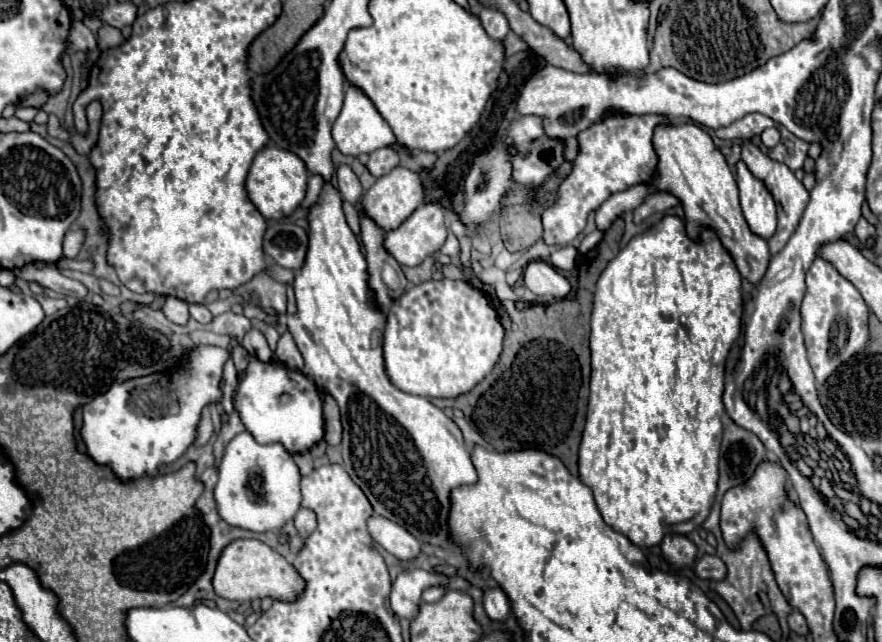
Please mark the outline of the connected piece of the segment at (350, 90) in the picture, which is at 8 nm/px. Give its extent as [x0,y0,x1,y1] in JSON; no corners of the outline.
[333,85,399,157]

